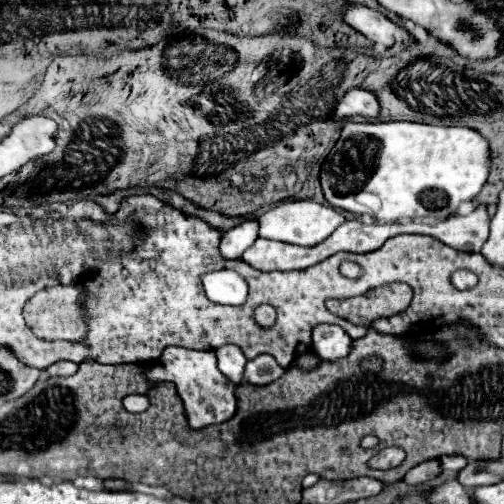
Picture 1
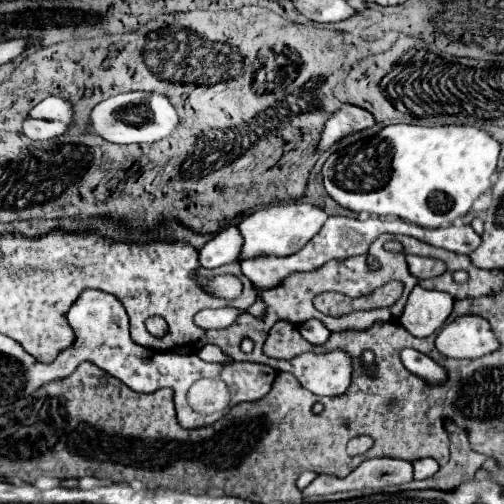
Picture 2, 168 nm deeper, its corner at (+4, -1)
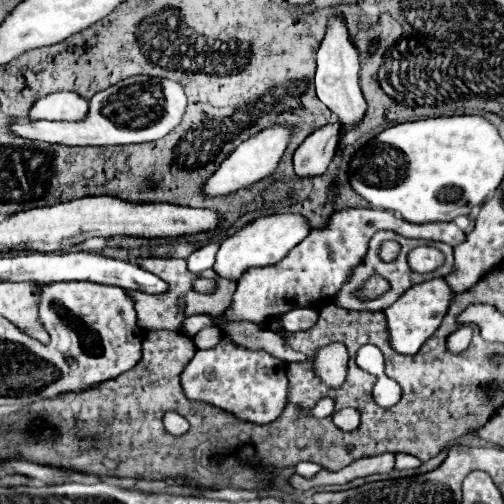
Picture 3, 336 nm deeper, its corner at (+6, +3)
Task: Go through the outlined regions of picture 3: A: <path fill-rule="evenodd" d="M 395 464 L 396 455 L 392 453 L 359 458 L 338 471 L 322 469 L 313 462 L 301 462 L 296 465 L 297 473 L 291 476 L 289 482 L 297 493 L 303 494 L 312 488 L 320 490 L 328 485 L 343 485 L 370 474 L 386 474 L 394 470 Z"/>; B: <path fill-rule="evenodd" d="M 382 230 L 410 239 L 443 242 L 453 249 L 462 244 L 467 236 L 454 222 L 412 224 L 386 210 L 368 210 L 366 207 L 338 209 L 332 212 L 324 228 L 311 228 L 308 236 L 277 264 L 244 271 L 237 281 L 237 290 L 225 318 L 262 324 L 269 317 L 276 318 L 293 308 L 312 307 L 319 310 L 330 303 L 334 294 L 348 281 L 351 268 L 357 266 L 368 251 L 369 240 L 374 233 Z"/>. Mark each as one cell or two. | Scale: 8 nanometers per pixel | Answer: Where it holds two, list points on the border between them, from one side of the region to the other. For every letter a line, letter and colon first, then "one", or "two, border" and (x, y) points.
A: two, border (322, 470), (319, 470), (310, 478), (296, 473)
B: one

